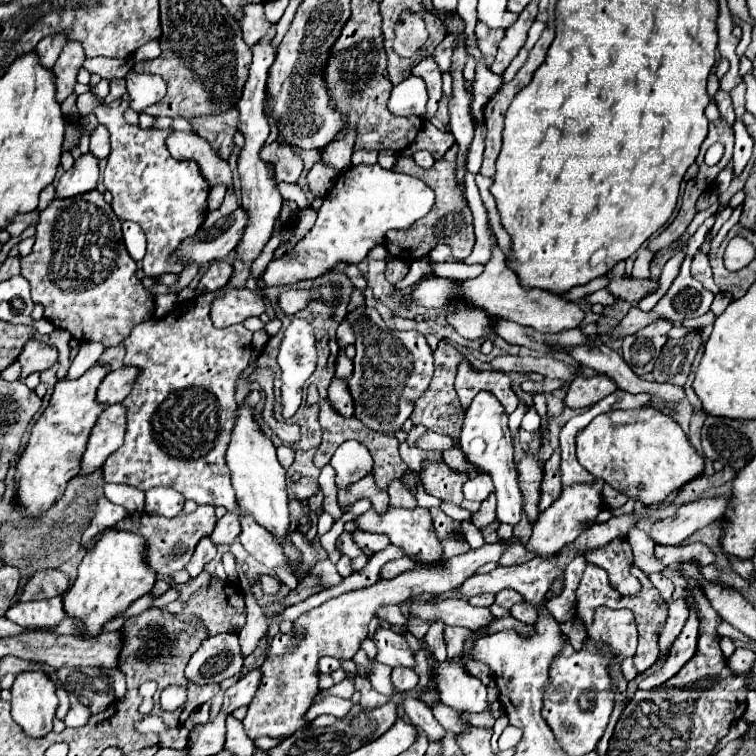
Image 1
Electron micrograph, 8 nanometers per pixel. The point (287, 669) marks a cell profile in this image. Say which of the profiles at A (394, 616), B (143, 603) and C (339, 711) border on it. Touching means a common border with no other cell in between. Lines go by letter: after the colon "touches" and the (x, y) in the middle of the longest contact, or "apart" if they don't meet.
A: touches (385, 605)
B: apart
C: touches (306, 712)

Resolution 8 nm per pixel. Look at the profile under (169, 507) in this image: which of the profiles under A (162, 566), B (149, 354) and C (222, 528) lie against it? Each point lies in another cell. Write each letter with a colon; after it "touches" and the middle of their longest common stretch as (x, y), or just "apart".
A: touches (161, 514)
B: touches (168, 487)
C: apart

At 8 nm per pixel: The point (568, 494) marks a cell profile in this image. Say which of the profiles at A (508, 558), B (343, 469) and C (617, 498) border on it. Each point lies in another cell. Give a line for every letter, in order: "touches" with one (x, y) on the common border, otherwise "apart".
A: touches (529, 551)
B: apart
C: touches (602, 496)

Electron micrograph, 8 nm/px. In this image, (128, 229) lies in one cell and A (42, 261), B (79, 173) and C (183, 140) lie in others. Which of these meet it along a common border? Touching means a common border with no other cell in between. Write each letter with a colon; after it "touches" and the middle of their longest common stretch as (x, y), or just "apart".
A: touches (125, 245)
B: apart
C: apart

